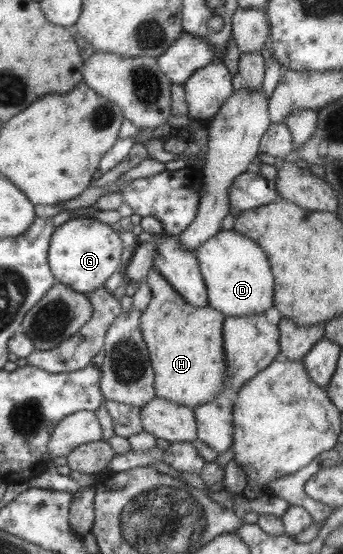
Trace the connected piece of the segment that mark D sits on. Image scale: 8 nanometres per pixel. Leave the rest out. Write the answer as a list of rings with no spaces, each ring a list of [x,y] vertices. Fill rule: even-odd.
[[[222,230],[195,252],[206,284],[208,305],[225,316],[262,314],[274,306],[274,279],[264,251],[252,239],[232,230]]]

